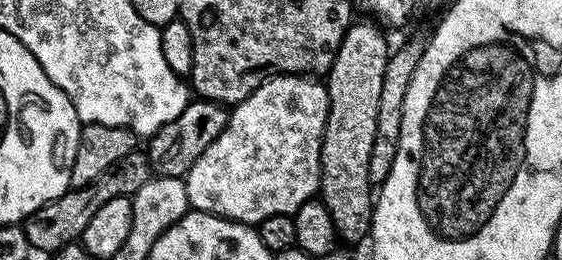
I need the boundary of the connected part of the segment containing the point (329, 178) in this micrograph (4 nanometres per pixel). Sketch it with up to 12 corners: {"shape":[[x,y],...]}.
{"shape":[[352,21],[325,75],[319,189],[336,235],[371,232],[369,152],[389,57]]}

